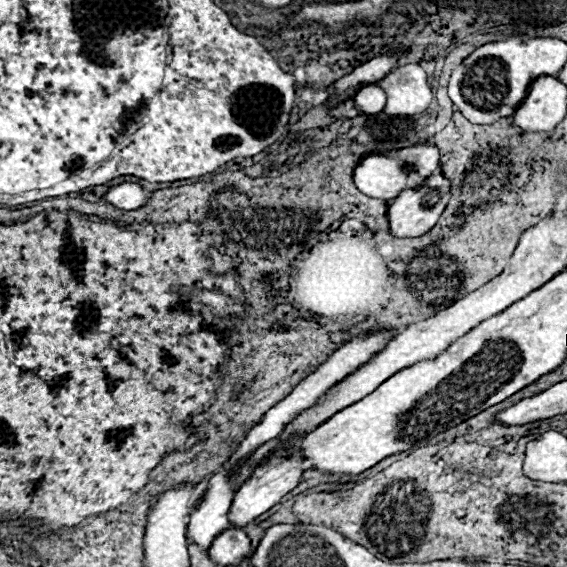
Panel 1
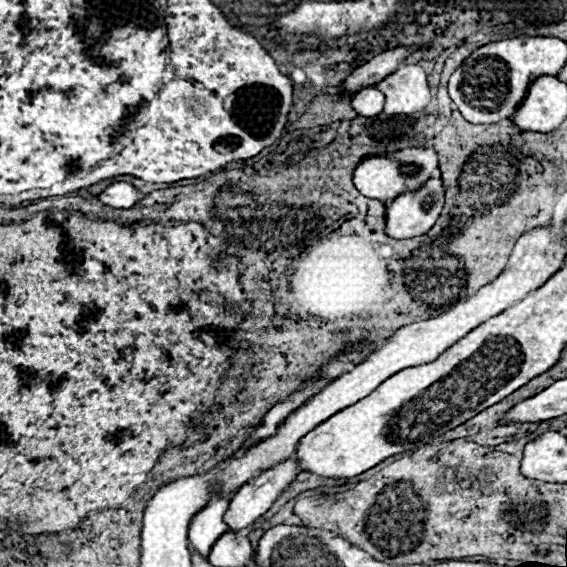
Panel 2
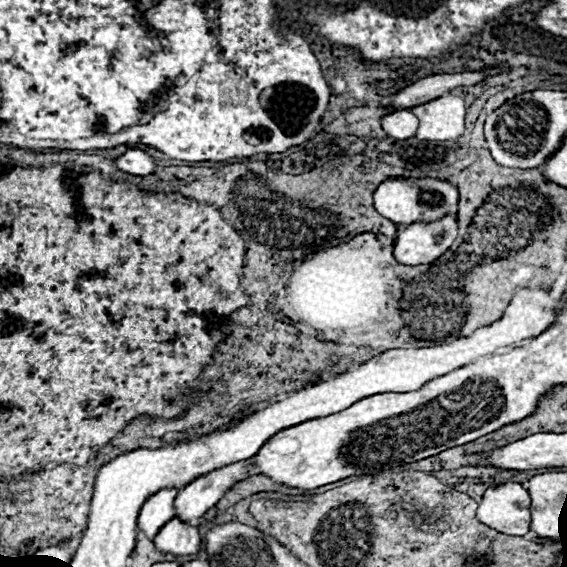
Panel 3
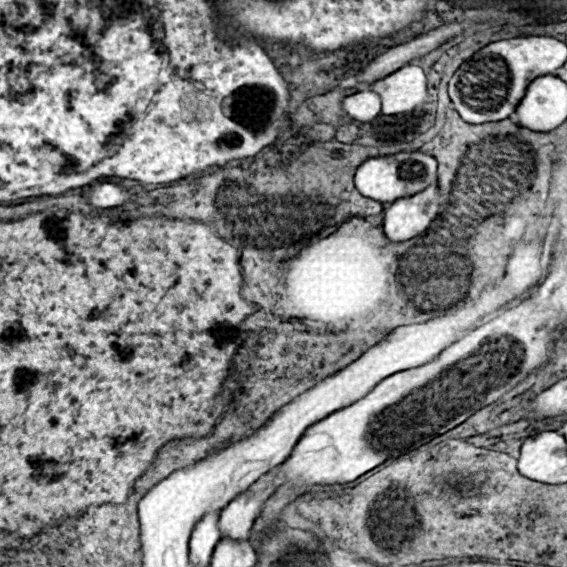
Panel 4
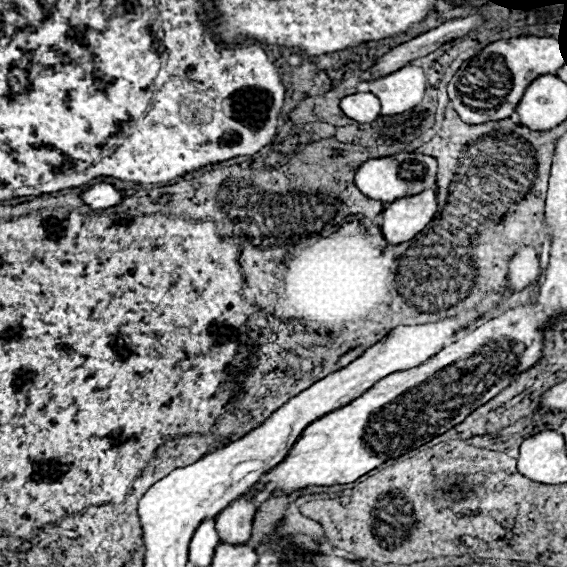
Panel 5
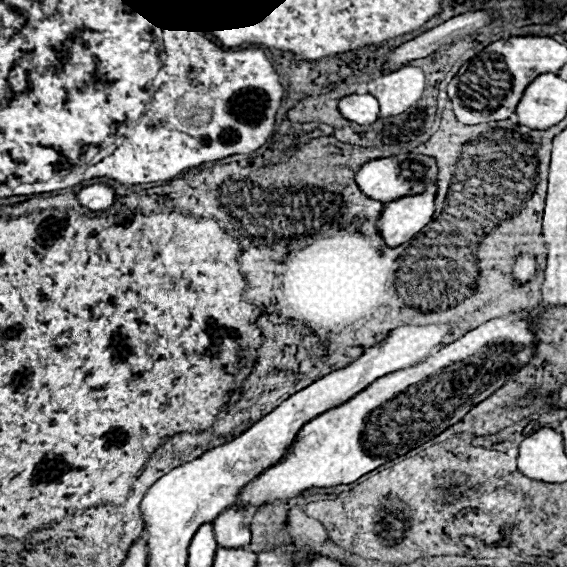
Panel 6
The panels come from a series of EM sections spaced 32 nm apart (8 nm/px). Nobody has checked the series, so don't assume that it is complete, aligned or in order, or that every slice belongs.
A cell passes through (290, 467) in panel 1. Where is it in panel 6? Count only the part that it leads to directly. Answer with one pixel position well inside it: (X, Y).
(230, 530)

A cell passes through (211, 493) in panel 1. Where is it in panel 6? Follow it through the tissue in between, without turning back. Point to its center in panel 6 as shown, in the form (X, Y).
(203, 548)

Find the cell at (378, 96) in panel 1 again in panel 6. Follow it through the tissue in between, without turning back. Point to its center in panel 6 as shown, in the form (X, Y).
(363, 110)

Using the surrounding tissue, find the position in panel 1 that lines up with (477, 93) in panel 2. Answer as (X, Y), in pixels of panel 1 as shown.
(477, 93)

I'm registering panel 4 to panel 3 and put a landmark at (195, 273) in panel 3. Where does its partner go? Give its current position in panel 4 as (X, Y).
(195, 291)

